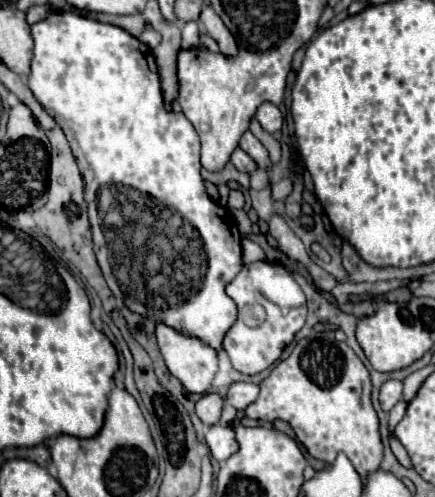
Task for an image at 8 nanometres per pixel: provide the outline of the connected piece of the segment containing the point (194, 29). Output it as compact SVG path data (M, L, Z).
M188 21L182 29L182 49L192 49L198 47L200 39L198 39L198 23L196 21Z

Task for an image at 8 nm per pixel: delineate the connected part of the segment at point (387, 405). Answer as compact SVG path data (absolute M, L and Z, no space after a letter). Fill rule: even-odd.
M388 379L382 383L380 387L380 405L382 409L388 413L402 397L402 381L396 379Z

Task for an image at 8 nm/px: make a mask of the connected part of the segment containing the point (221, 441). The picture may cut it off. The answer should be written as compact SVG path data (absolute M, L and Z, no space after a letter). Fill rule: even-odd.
M212 425L212 427L208 427L206 443L208 443L210 453L216 461L224 461L232 453L238 451L238 441L236 441L234 429L230 425Z

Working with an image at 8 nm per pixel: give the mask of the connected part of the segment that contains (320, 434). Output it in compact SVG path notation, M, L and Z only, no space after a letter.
M322 331L314 337L300 339L292 353L270 371L260 383L258 399L246 407L246 417L288 421L312 457L330 465L332 459L344 451L364 479L364 475L376 471L382 461L378 417L370 401L370 391L368 369L356 353L346 343L336 341L332 331Z

